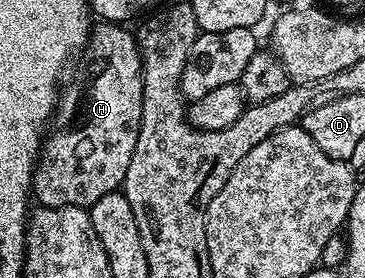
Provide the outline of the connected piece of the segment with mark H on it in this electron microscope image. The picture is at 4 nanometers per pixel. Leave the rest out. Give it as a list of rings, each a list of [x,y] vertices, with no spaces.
[[[96,24],[81,53],[83,66],[72,75],[68,85],[66,82],[62,86],[53,120],[41,141],[39,160],[35,163],[35,174],[31,180],[34,200],[39,201],[44,209],[77,207],[90,210],[101,195],[116,192],[123,184],[125,171],[129,171],[129,159],[133,159],[133,147],[137,147],[141,127],[143,60],[136,34],[125,28],[122,24]]]

